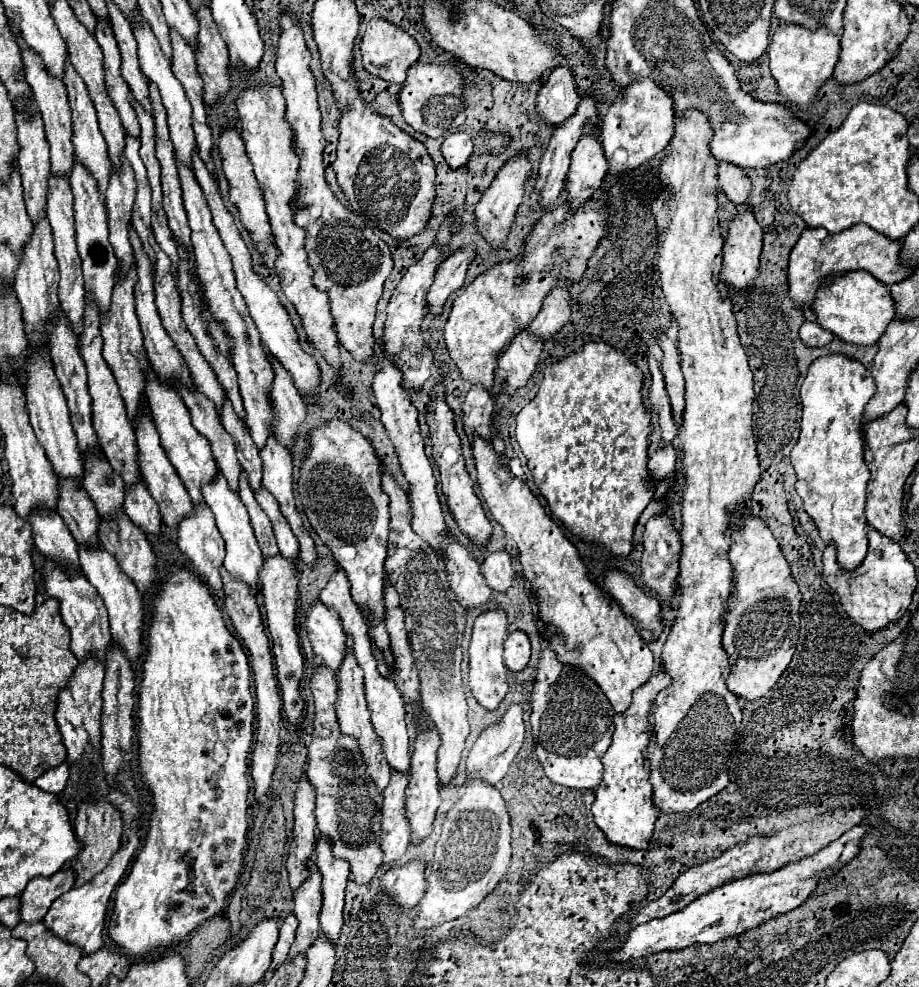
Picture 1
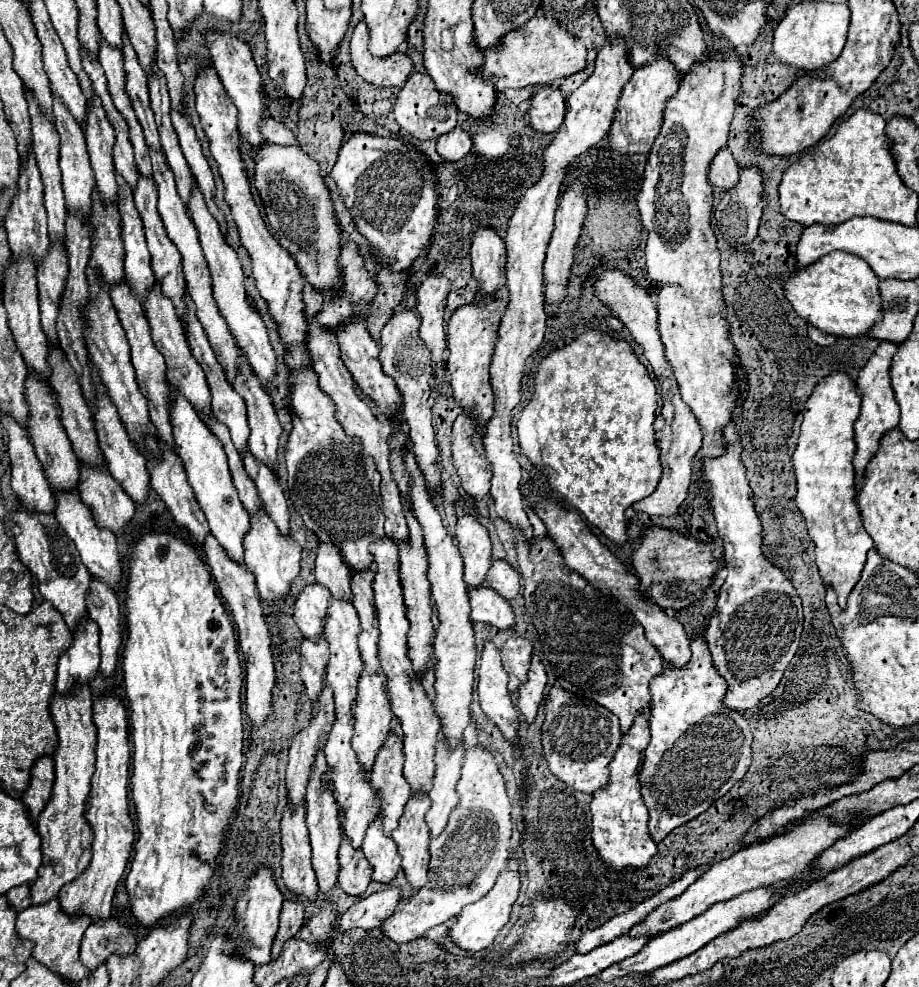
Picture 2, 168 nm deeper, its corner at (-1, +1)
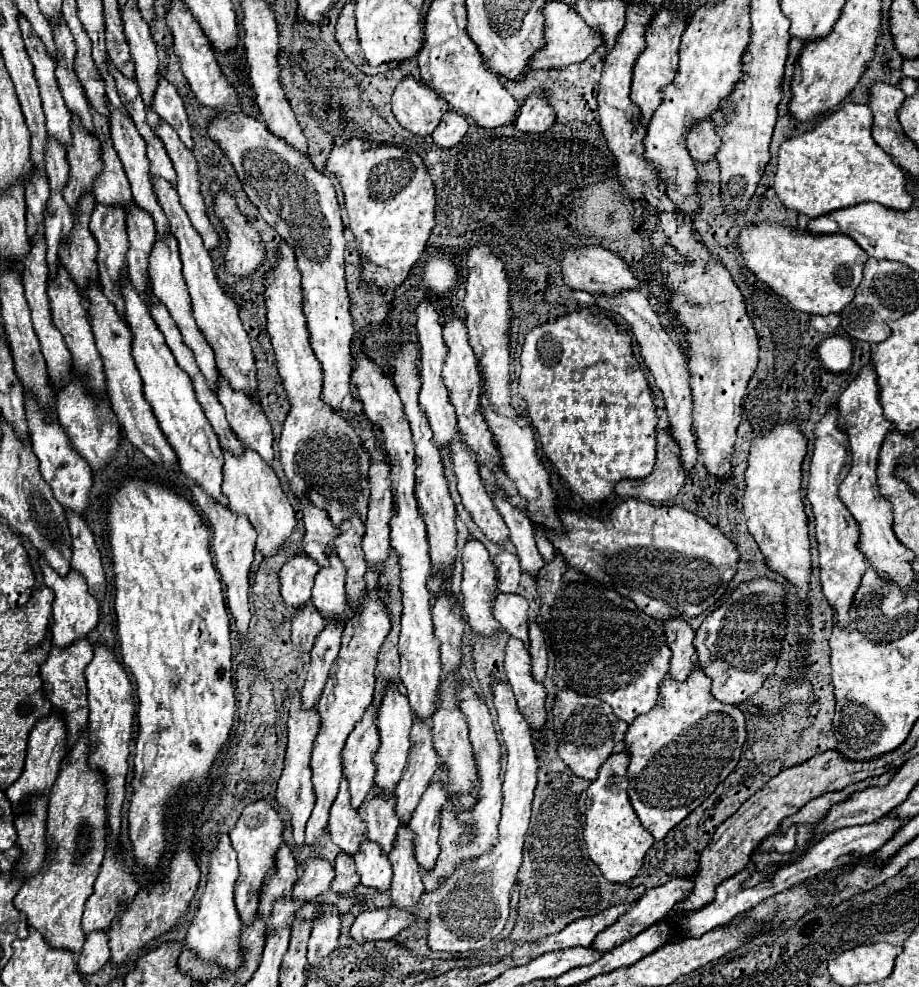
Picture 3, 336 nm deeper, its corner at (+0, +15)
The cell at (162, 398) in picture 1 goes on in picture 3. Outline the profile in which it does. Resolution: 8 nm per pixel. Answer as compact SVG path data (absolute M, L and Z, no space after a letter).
M95 203L95 209L93 209L91 221L89 221L89 229L99 245L97 267L99 267L99 279L101 279L103 293L115 305L119 315L123 315L123 297L119 293L119 271L127 269L127 263L123 261L123 257L127 255L127 231L123 225L123 209L119 209L119 205Z

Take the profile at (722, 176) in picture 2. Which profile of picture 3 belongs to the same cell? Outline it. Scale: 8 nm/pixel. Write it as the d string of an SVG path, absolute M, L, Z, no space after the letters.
M707 119L691 125L687 133L687 149L695 161L705 163L705 161L715 159L717 147L719 147L719 137Z

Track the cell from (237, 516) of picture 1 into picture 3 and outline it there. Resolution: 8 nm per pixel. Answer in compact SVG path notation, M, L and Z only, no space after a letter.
M121 273L121 295L125 299L125 321L133 333L133 341L131 341L133 361L143 381L143 395L155 413L159 429L163 431L171 449L175 451L181 471L193 481L197 481L197 485L203 487L215 501L227 505L227 497L223 497L221 493L223 455L221 455L219 439L211 423L207 421L203 407L197 403L191 379L187 377L187 373L183 373L183 369L179 369L177 361L171 357L171 351L163 341L163 333L159 333L155 321L151 321L151 315L147 313L147 305L131 285L127 273Z

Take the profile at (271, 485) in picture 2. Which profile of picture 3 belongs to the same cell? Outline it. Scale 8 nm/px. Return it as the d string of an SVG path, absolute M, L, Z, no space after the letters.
M219 373L217 397L227 411L227 421L243 445L259 451L267 463L273 461L273 431L261 405L243 391L231 389L229 381Z

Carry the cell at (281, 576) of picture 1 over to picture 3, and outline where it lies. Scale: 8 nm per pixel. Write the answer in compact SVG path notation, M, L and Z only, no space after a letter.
M221 447L221 449L223 449L223 459L225 459L223 495L229 499L231 511L243 513L249 517L251 525L257 531L257 549L261 551L263 557L271 557L285 543L285 539L293 533L293 529L297 525L295 511L293 511L287 495L283 493L275 471L271 469L271 465L267 465L263 461L263 457L257 451L243 447L243 453L235 455L225 447Z

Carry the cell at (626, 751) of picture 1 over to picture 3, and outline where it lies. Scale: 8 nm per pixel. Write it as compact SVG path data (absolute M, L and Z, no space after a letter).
M627 753L611 755L599 769L599 777L587 789L587 813L585 813L585 843L591 861L599 867L603 877L611 883L627 883L643 867L643 857L653 845L651 833L643 829L631 803L627 801Z

